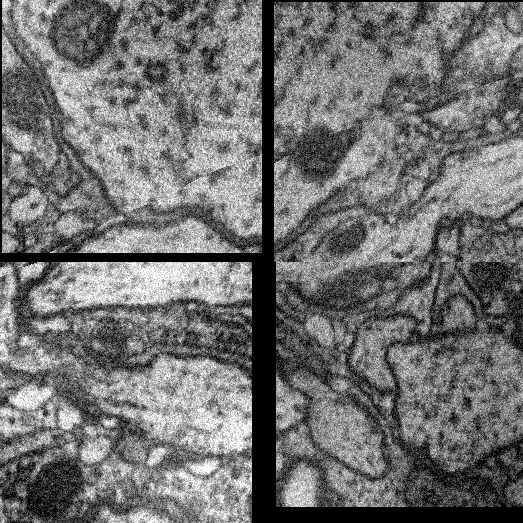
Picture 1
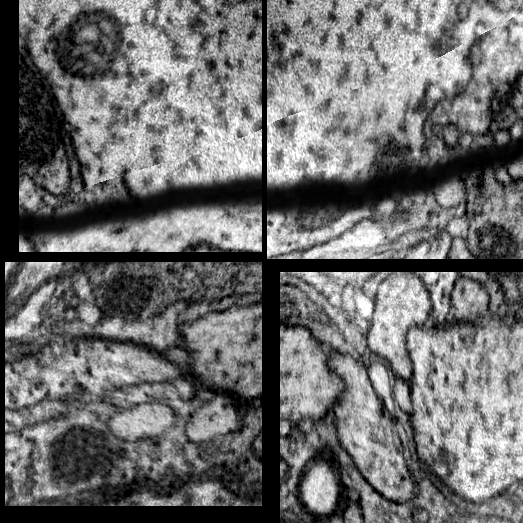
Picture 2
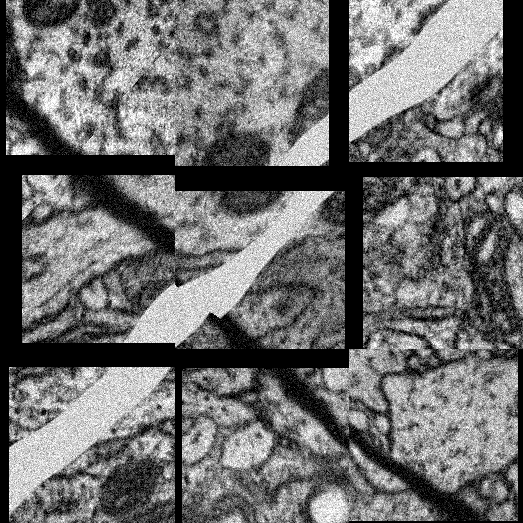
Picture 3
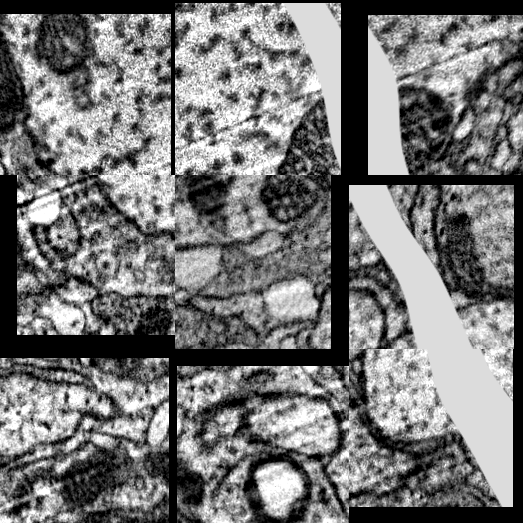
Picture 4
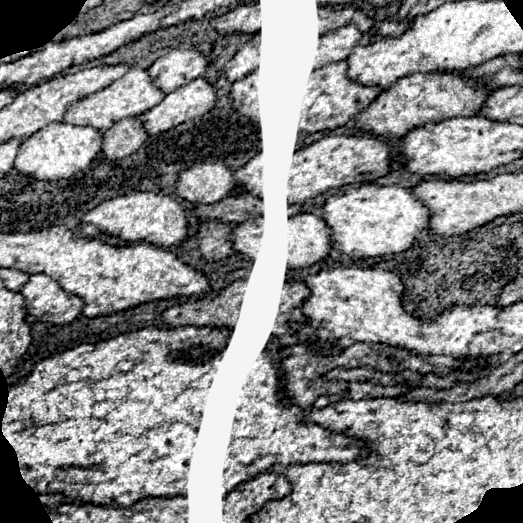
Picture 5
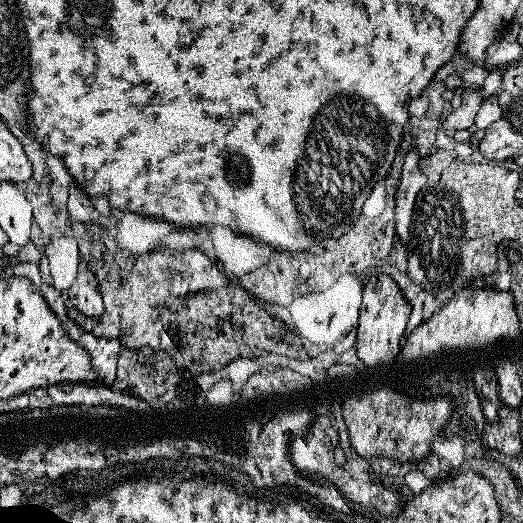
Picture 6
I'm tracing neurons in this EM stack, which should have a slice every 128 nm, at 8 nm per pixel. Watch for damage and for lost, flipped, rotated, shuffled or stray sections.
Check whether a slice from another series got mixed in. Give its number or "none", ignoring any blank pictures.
5

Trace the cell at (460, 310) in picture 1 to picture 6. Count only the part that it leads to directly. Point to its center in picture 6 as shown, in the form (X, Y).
(411, 184)

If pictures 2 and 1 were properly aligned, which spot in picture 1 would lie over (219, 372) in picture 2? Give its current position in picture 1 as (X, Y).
(194, 413)

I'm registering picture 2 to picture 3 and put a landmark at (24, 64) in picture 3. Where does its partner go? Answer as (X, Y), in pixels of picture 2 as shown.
(66, 111)

